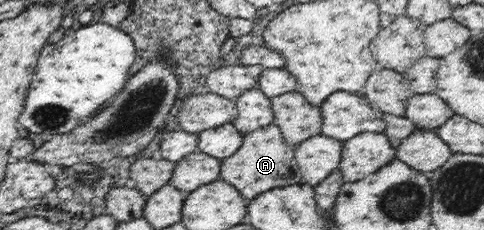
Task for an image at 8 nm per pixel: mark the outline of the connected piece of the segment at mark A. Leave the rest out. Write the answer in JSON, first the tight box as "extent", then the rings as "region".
{"extent":[220,124,300,198],"region":[[[272,124],[253,130],[247,135],[243,135],[242,146],[240,146],[232,156],[221,161],[220,179],[227,183],[230,182],[232,186],[236,186],[244,198],[256,198],[256,196],[262,194],[264,190],[272,190],[272,188],[280,188],[280,186],[298,184],[298,182],[300,182],[300,170],[296,168],[292,146],[288,146],[281,130],[276,125]]]}

